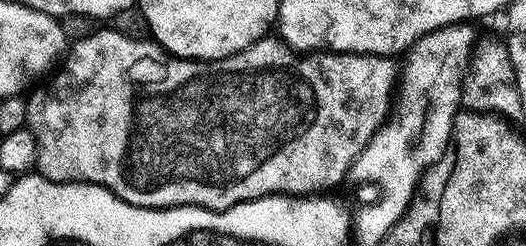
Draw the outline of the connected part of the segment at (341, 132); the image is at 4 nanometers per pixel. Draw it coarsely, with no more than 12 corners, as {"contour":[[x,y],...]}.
{"contour":[[97,28],[28,95],[35,170],[226,210],[337,186],[396,57],[217,62]]}

